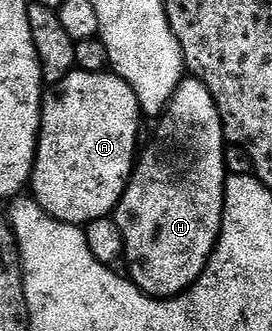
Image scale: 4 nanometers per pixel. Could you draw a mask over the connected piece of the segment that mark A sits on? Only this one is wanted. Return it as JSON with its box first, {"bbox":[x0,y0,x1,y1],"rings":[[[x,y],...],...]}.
{"bbox":[32,71,143,227],"rings":[[[112,71],[101,73],[69,72],[53,93],[41,102],[41,133],[37,136],[37,158],[33,164],[32,196],[50,217],[68,225],[82,227],[95,219],[110,216],[116,210],[129,176],[138,160],[137,136],[141,133],[143,114],[135,91]]]}

